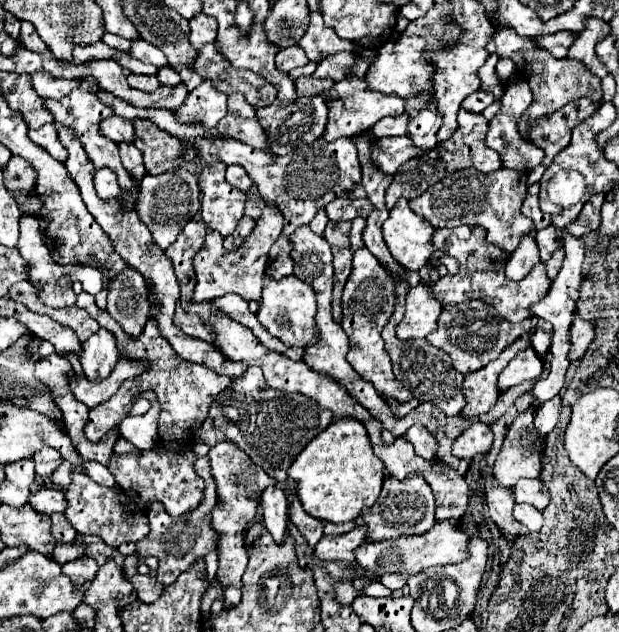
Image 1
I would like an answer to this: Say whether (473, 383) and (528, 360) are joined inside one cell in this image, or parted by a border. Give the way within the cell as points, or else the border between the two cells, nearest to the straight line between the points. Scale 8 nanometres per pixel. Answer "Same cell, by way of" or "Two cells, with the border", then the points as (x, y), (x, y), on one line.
Two cells, with the border (501, 392), (497, 386), (500, 373), (506, 368), (511, 358), (516, 356), (516, 353), (522, 352), (531, 346)

